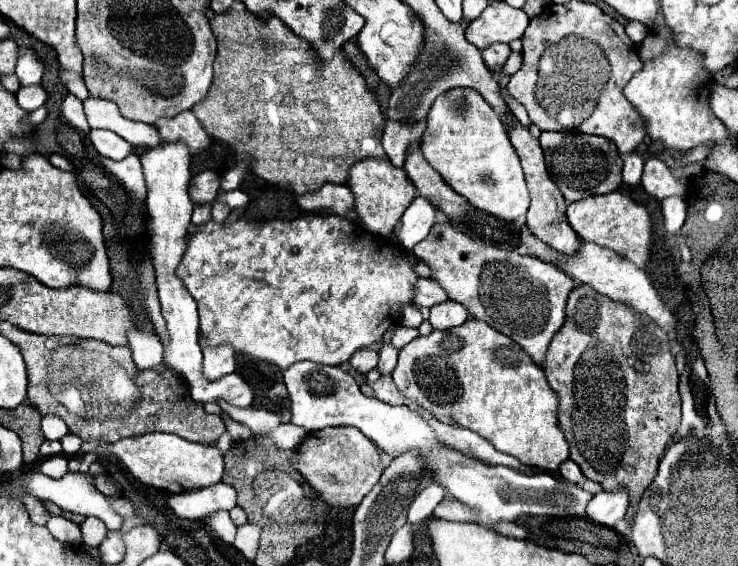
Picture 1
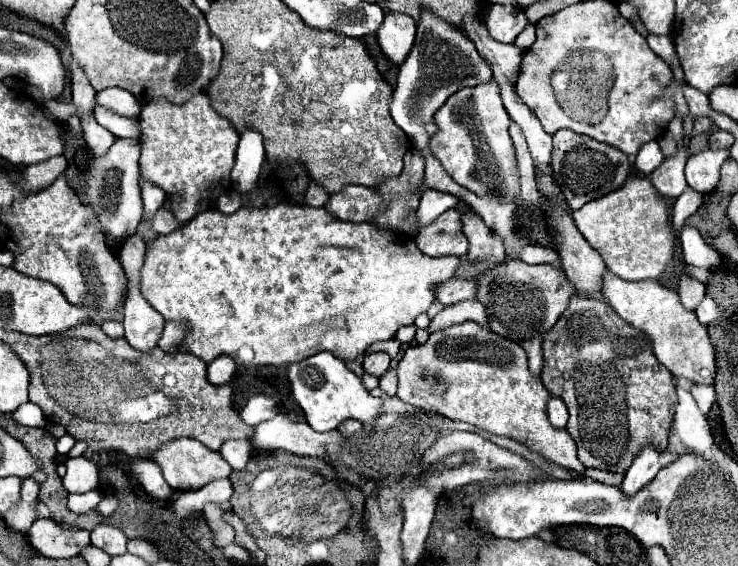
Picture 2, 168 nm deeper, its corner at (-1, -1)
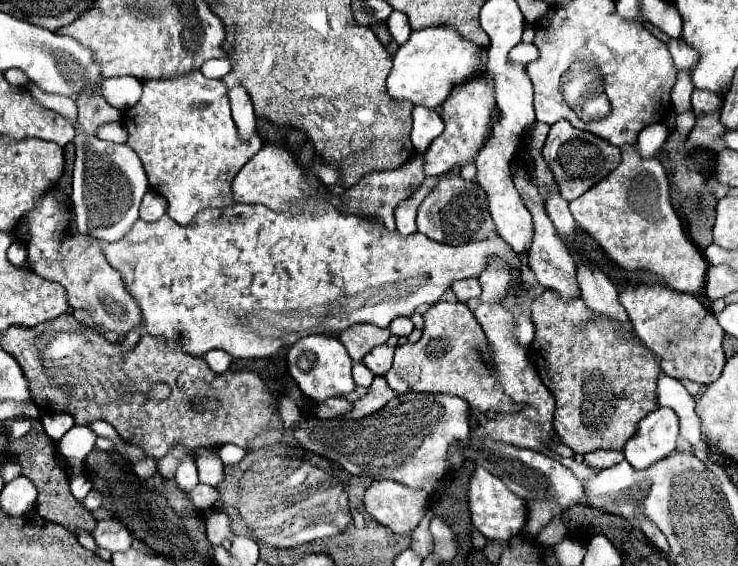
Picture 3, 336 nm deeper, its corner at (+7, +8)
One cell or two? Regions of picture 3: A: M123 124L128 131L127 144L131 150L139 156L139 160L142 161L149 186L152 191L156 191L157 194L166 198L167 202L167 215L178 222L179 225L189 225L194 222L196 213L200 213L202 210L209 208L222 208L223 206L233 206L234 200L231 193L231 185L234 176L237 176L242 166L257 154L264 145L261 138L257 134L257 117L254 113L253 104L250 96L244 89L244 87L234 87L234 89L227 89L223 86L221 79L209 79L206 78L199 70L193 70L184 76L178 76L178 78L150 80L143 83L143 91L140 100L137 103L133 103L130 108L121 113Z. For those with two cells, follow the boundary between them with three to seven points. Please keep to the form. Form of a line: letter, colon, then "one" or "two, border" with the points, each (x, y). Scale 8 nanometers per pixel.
A: two, border (230, 90), (230, 115), (237, 135), (241, 139), (247, 140), (256, 134)

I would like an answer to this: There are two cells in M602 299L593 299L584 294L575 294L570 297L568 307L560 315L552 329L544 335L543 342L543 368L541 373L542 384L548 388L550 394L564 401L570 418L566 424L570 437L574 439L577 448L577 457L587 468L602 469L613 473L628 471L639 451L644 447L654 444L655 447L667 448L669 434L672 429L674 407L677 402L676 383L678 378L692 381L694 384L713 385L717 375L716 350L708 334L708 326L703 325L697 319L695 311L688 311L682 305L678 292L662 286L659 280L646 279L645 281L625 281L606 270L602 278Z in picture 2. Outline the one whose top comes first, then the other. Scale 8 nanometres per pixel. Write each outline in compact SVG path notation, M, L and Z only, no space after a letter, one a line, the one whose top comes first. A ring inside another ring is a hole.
M606 270L602 278L601 295L619 317L625 319L626 323L629 323L630 326L635 327L635 329L640 330L650 338L654 356L663 367L666 367L667 371L670 371L675 380L678 380L679 377L684 377L684 379L690 380L694 384L714 386L717 375L717 359L715 347L708 334L708 326L700 323L695 311L688 311L682 305L677 291L662 286L659 280L625 281Z
M584 294L572 295L564 313L560 315L558 321L552 326L552 329L544 335L542 349L542 384L548 388L548 391L550 391L552 396L562 399L566 407L568 407L567 410L569 411L570 418L568 419L565 429L567 429L568 434L570 434L570 437L572 437L576 443L578 460L580 460L587 468L602 469L602 471L610 471L613 473L626 472L636 455L638 455L639 451L642 451L644 447L651 444L654 444L655 447L659 447L660 449L668 447L668 438L671 433L670 429L672 429L672 418L674 418L674 407L677 402L677 385L675 383L675 377L672 376L670 371L667 371L666 367L663 367L654 356L650 338L643 332L640 332L640 330L630 326L629 323L626 323L625 319L619 317L605 299L593 299Z

